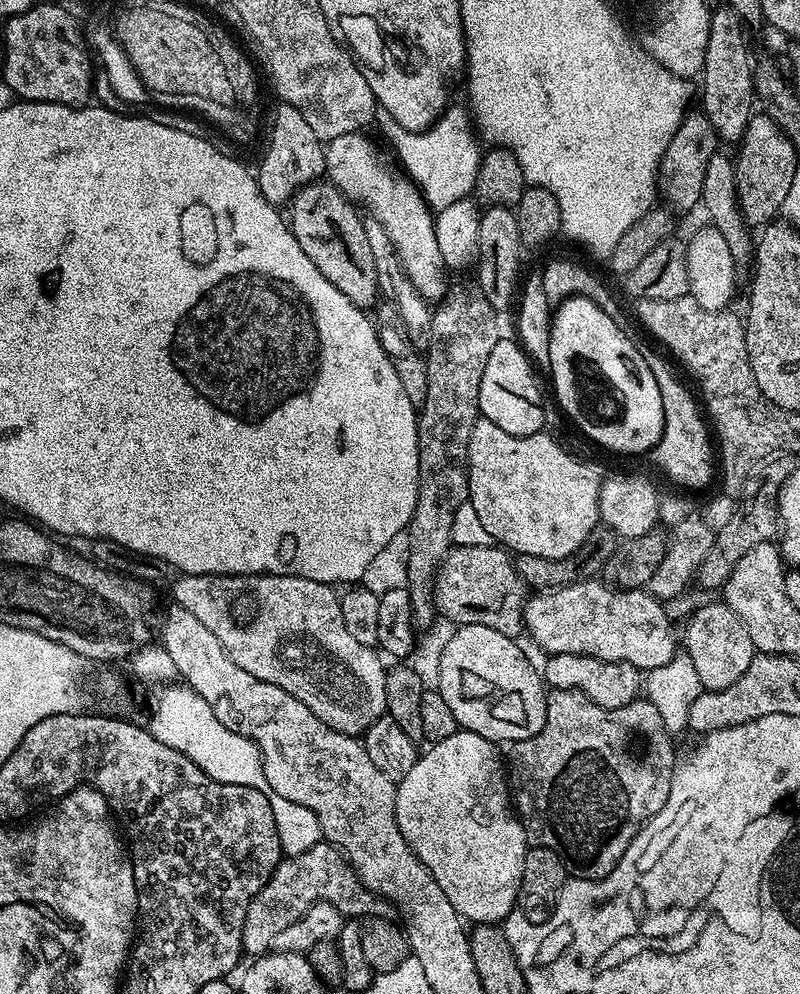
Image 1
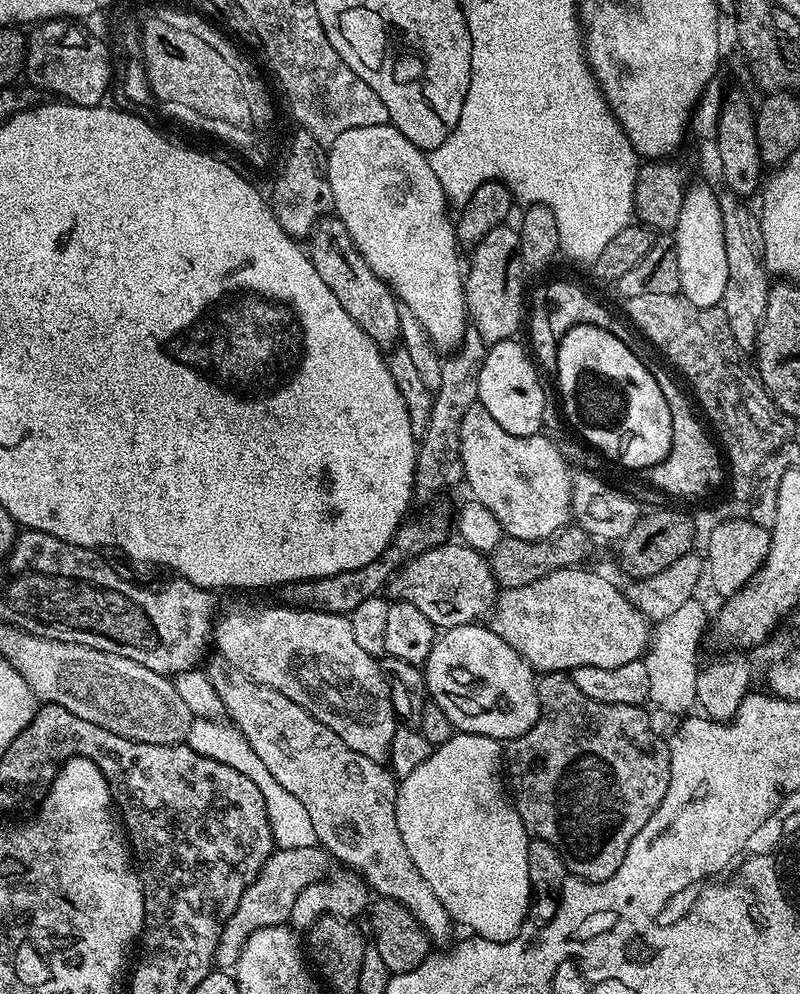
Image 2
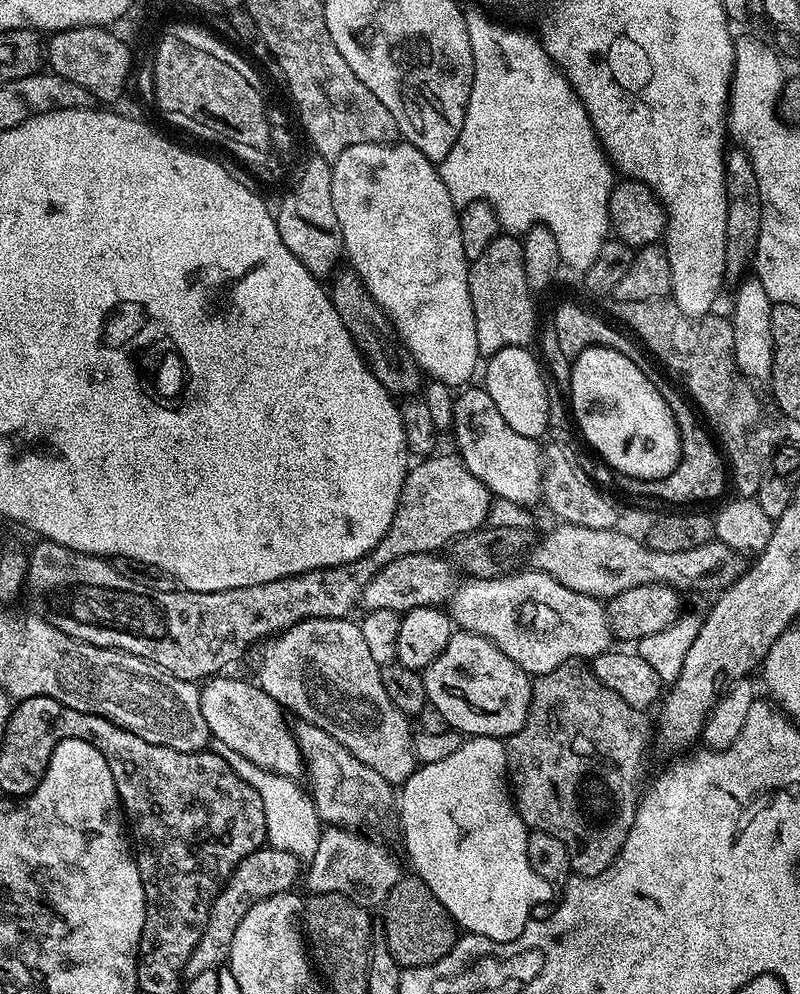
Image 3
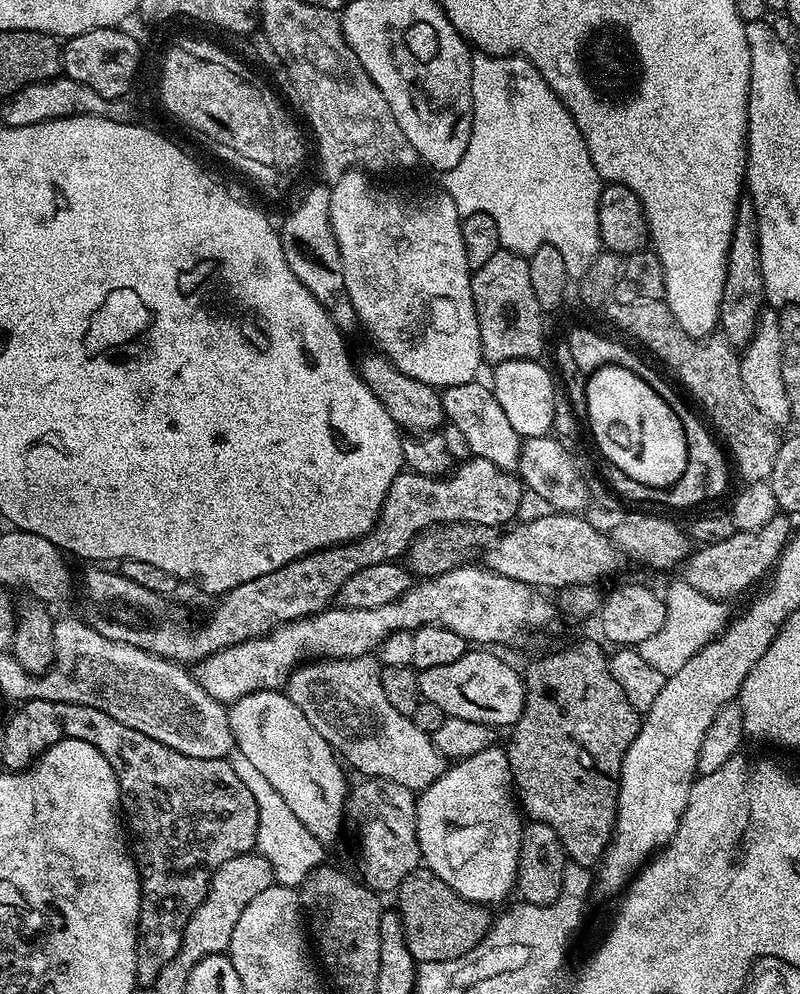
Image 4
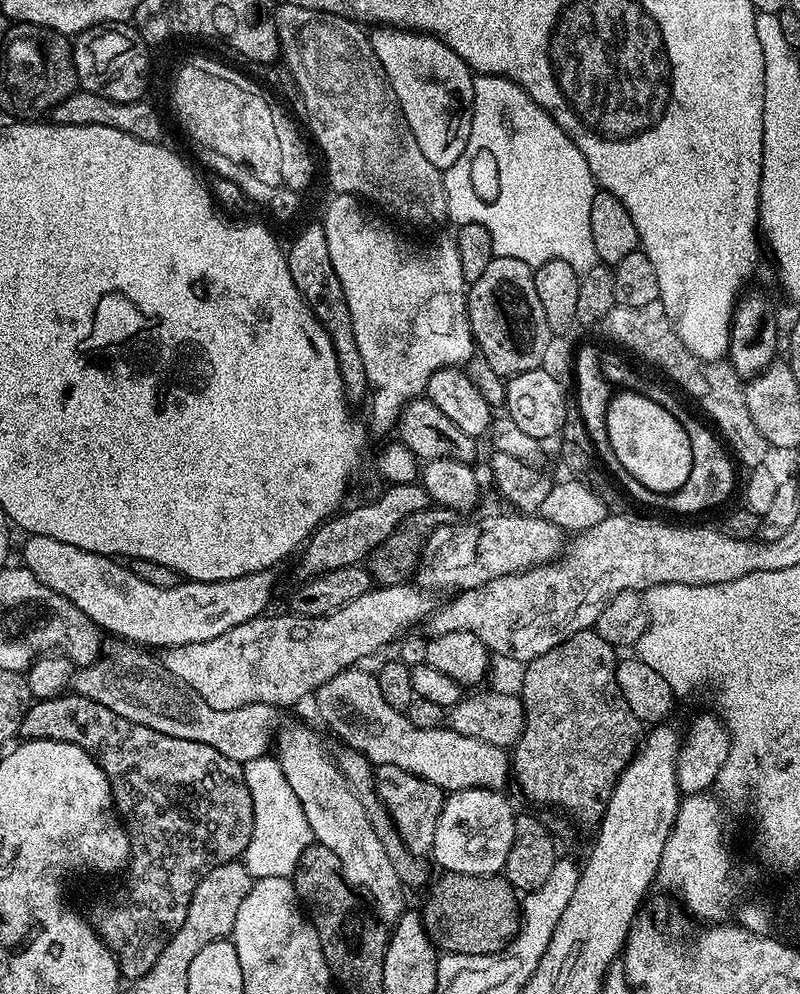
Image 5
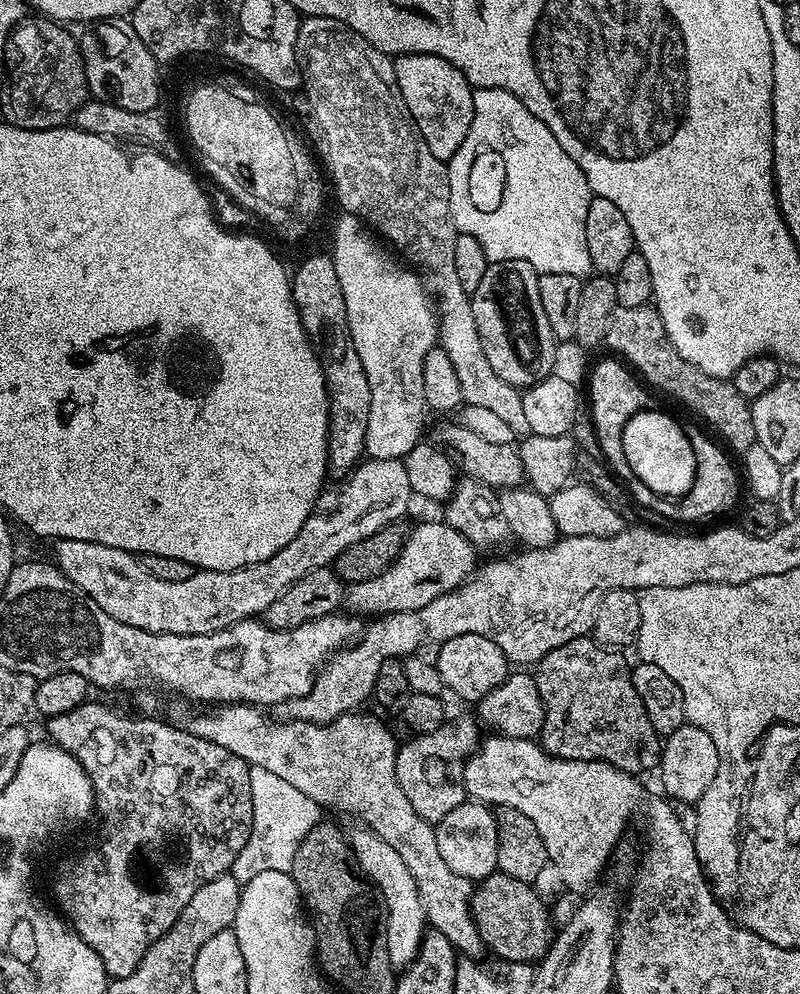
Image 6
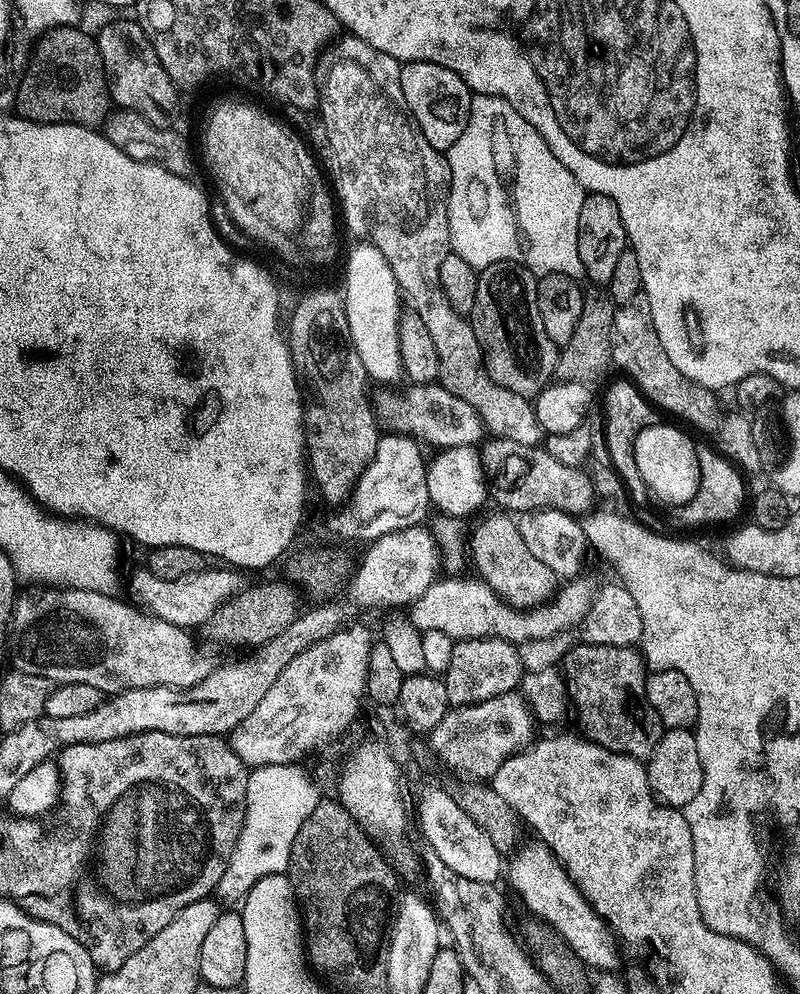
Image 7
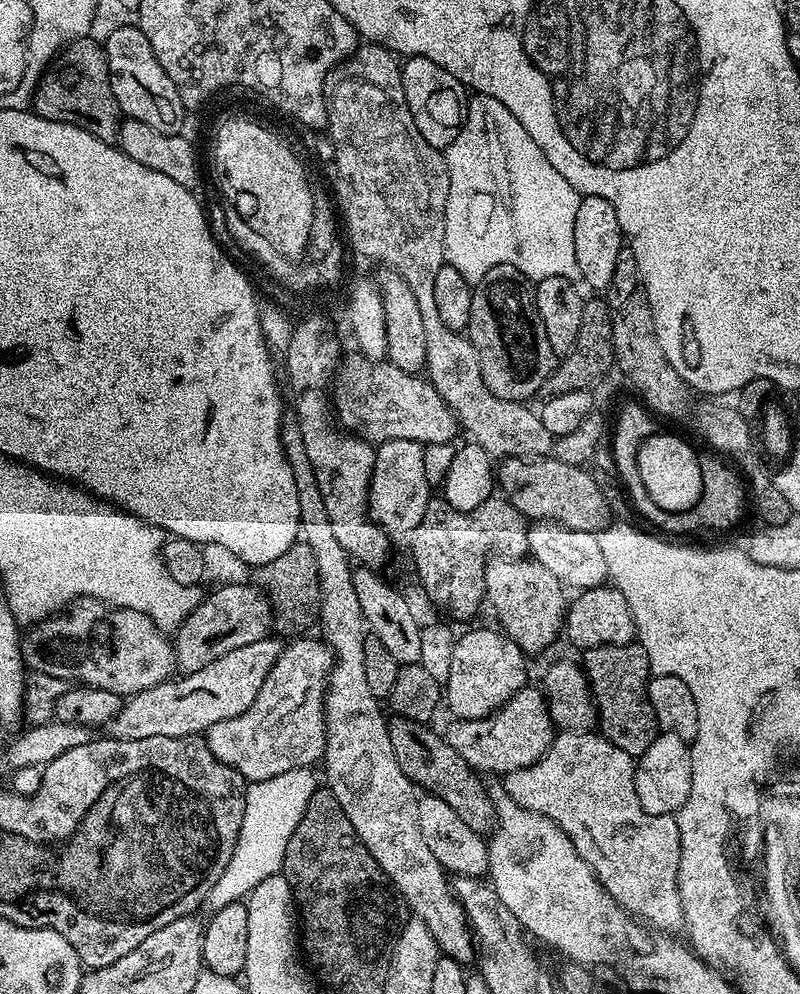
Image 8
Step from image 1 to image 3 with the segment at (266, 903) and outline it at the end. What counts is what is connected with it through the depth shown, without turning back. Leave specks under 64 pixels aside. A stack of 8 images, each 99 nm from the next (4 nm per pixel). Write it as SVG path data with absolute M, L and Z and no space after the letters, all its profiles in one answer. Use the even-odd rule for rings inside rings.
M265 846L247 855L232 871L231 877L221 888L215 902L212 903L211 914L208 916L203 936L199 939L198 946L192 951L190 962L186 962L184 976L191 978L202 974L205 970L223 967L228 961L238 923L242 922L246 911L258 901L266 900L278 893L291 891L295 887L293 884L299 872L301 875L301 859L290 854L289 851Z

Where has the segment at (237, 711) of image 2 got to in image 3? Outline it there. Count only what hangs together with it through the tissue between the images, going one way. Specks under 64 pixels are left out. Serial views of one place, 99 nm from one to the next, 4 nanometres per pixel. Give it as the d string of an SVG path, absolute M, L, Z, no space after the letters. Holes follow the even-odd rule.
M297 723L294 728L297 746L306 769L307 787L321 821L328 826L349 830L368 830L388 816L388 807L394 804L394 788L382 774L370 770L366 762L358 762L342 742L338 742L324 728L313 724Z

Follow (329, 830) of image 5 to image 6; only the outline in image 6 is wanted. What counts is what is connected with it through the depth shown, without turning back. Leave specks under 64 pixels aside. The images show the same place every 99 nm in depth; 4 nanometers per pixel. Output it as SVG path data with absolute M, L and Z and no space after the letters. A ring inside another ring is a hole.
M356 826L348 834L349 847L353 852L353 859L359 871L369 879L384 901L386 920L386 946L390 955L393 969L402 970L416 957L420 949L421 938L424 937L428 923L425 911L422 910L421 899L418 898L417 887L406 862L402 861L398 852L392 846L382 842L377 835L368 828Z

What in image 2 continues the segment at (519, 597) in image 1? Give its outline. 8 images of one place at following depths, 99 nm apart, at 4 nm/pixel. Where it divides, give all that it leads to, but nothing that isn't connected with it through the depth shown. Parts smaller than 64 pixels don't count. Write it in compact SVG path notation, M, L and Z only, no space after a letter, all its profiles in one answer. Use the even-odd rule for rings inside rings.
M445 542L418 554L386 585L387 595L392 600L410 602L410 606L422 610L438 630L483 621L495 609L498 595L488 556L466 543L452 543Z

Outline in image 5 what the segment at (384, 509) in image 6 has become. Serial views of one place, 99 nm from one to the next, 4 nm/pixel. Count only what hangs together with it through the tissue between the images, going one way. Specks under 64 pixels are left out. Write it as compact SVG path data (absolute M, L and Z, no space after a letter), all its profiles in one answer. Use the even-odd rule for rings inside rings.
M28 536L25 541L22 564L32 571L38 582L78 606L78 610L82 610L82 614L89 616L105 633L113 632L124 639L121 641L147 646L149 649L167 650L190 642L206 642L210 638L218 638L218 634L226 634L226 630L234 630L234 626L242 622L250 622L256 616L265 615L267 608L264 607L271 602L272 591L276 588L277 573L272 570L246 574L242 578L230 578L222 582L190 580L169 588L150 586L150 582L142 582L142 578L138 578L138 574L134 574L131 567L124 565L123 568L119 559L70 546L70 542L58 542L58 538Z

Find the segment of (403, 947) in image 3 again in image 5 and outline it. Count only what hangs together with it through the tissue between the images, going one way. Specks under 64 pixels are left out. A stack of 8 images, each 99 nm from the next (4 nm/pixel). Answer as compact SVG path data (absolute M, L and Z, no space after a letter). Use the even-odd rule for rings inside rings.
M444 872L435 880L436 877L427 885L428 897L424 900L422 915L424 929L428 931L428 937L441 953L490 956L499 953L505 947L504 940L511 941L515 937L516 930L520 926L522 904L518 899L517 889L513 888L503 875L467 876L461 872Z

